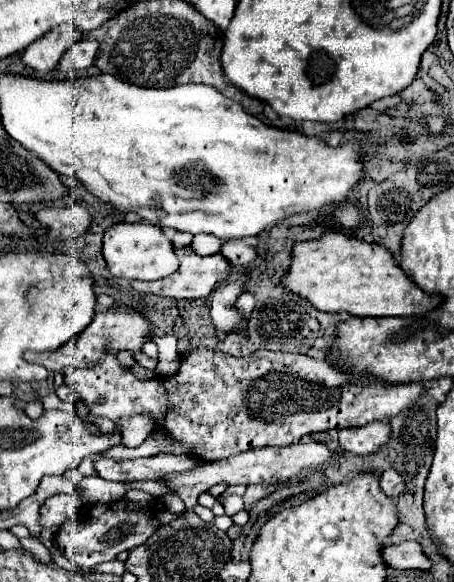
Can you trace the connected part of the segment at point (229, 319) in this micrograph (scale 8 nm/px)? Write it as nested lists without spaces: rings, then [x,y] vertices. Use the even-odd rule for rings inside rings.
[[[245,276],[239,278],[237,282],[221,284],[213,292],[211,318],[213,318],[215,328],[221,332],[231,332],[243,326],[241,316],[235,312],[235,302],[237,302],[237,296],[241,294],[241,280],[245,280]]]

